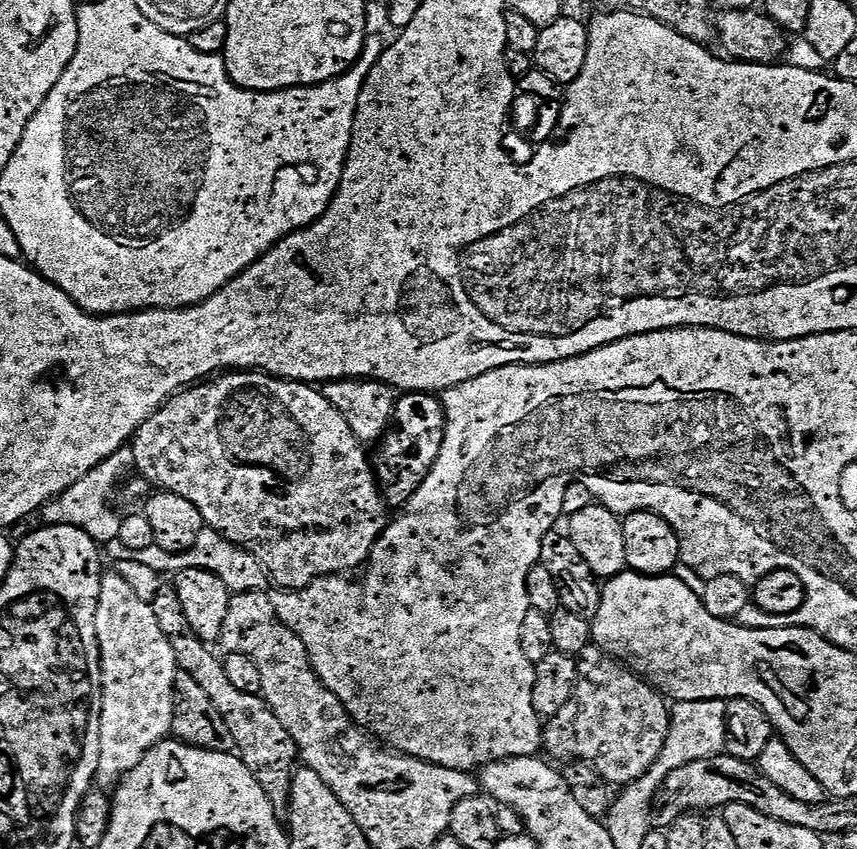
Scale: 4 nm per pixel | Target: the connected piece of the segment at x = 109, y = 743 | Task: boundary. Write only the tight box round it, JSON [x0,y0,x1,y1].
[95,570,178,790]

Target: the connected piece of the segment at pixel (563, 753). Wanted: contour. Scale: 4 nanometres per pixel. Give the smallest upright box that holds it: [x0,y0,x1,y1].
[543,651,674,786]

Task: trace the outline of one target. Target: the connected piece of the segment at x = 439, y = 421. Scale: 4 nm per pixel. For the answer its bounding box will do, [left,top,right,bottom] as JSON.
[378,392,445,502]

